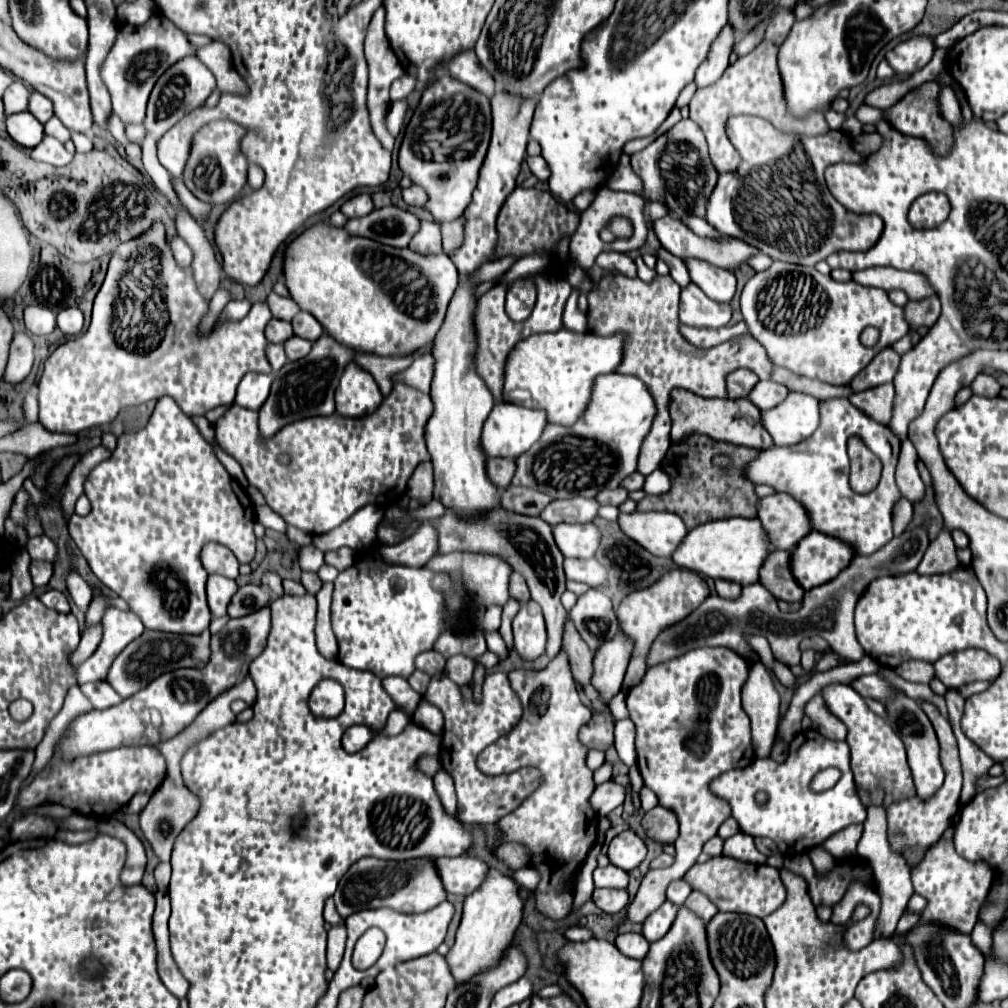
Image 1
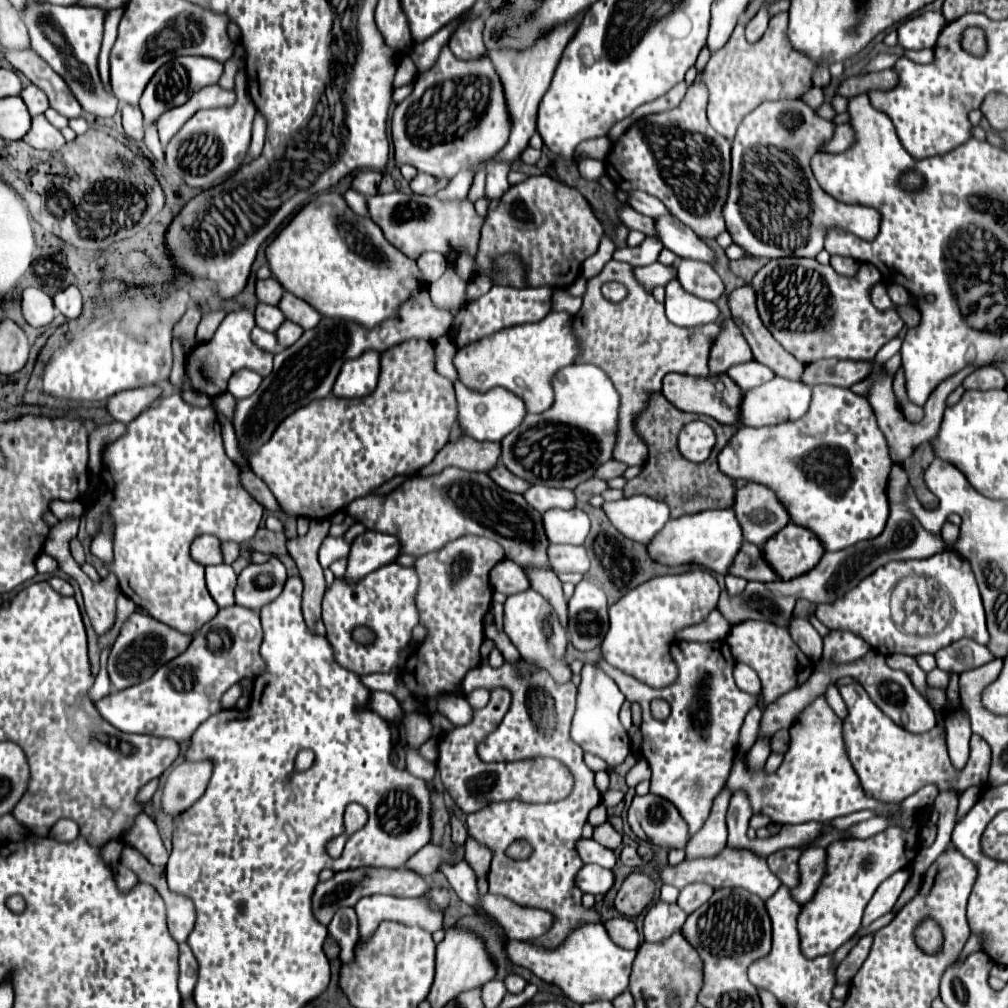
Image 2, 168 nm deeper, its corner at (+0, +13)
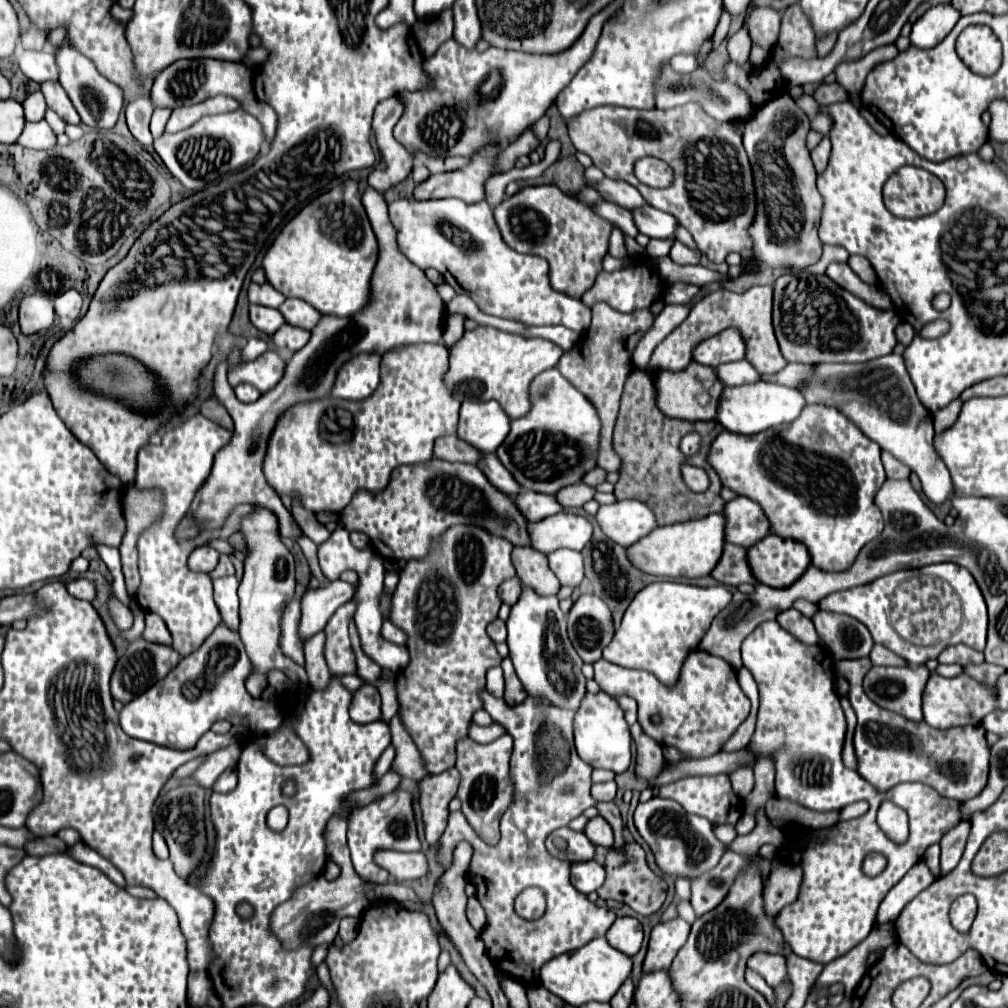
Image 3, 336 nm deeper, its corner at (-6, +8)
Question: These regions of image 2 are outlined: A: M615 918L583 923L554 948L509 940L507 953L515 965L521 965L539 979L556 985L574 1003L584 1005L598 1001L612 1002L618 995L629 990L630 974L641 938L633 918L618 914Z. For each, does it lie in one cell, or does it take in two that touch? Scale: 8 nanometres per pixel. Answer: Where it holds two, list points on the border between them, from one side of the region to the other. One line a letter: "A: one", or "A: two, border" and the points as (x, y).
A: two, border (603, 921), (602, 923), (607, 933), (619, 946), (636, 950)

